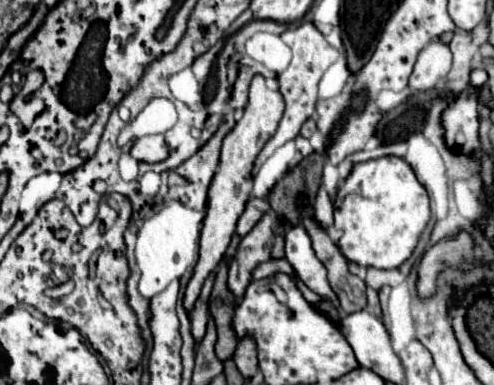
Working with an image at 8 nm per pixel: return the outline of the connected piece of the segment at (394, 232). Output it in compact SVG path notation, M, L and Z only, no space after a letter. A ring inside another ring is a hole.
M381 157L353 167L335 199L335 227L341 231L341 253L363 267L395 269L411 257L429 223L429 199L409 163L399 157Z

